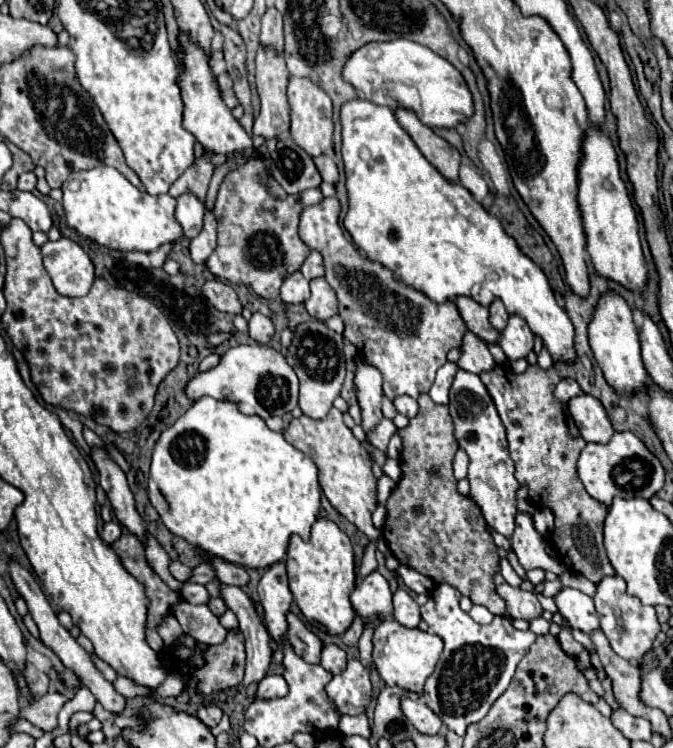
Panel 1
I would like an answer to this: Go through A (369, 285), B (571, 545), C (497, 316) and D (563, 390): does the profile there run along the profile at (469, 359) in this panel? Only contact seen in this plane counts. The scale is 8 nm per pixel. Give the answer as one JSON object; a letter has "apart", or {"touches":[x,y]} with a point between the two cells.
{"A":{"touches":[462,339]},"B":{"touches":[489,370]},"C":"apart","D":"apart"}

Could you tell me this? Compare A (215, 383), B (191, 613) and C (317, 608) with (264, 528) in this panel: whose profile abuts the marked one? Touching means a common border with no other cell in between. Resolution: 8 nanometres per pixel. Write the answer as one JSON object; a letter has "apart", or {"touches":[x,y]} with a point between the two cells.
{"A":{"touches":[231,401]},"B":"apart","C":{"touches":[300,536]}}

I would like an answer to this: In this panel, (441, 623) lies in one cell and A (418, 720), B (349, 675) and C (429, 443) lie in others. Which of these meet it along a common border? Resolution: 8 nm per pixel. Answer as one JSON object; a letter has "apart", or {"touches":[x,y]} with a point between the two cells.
{"A":{"touches":[431,710]},"B":"apart","C":{"touches":[450,585]}}

